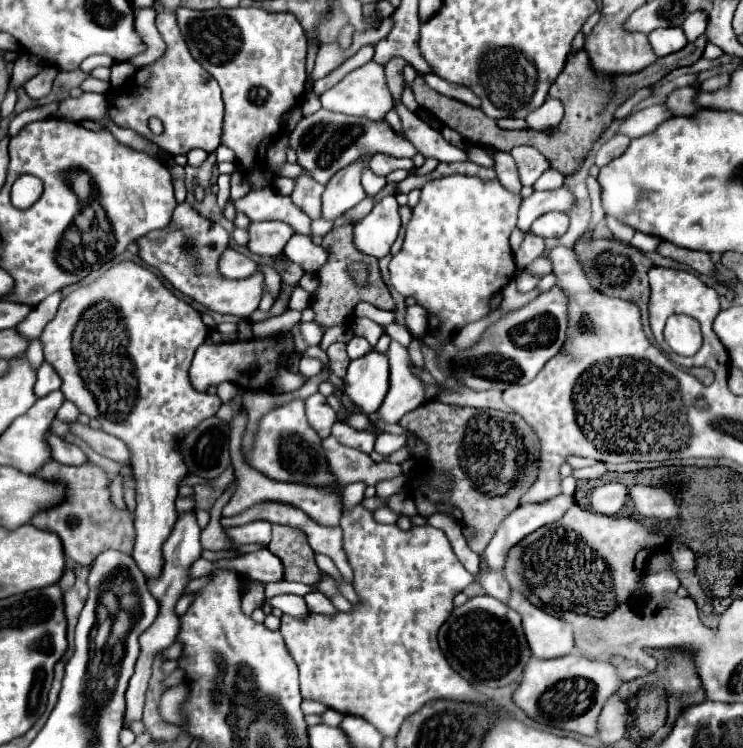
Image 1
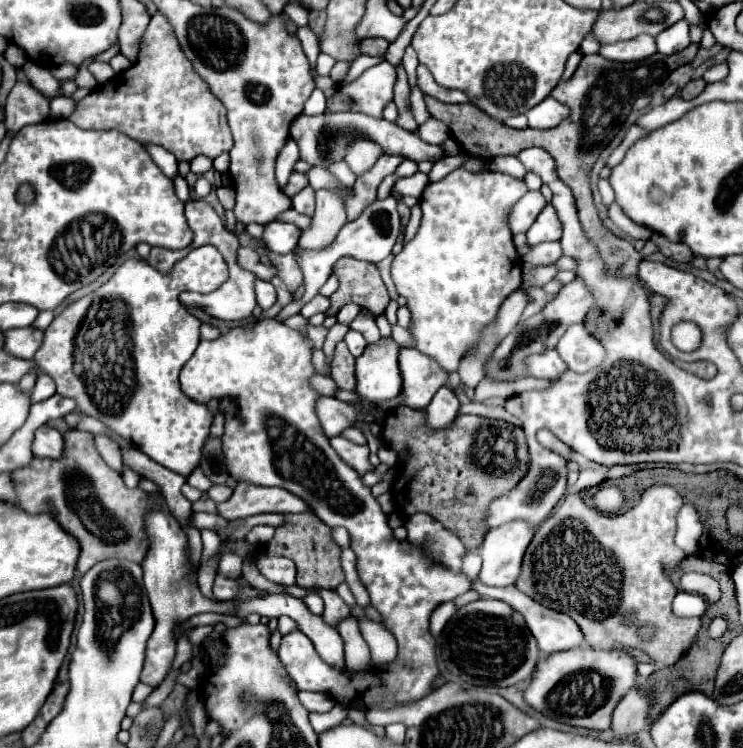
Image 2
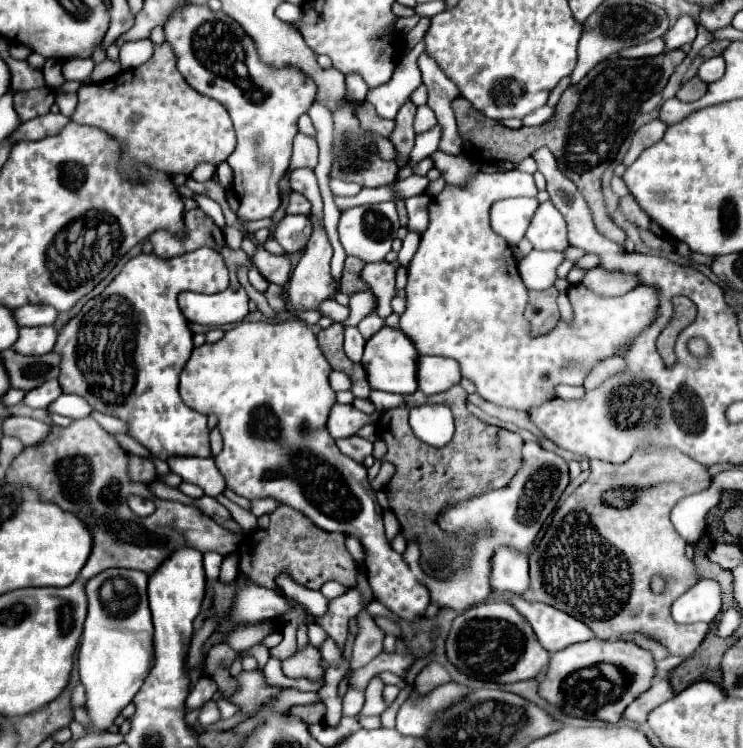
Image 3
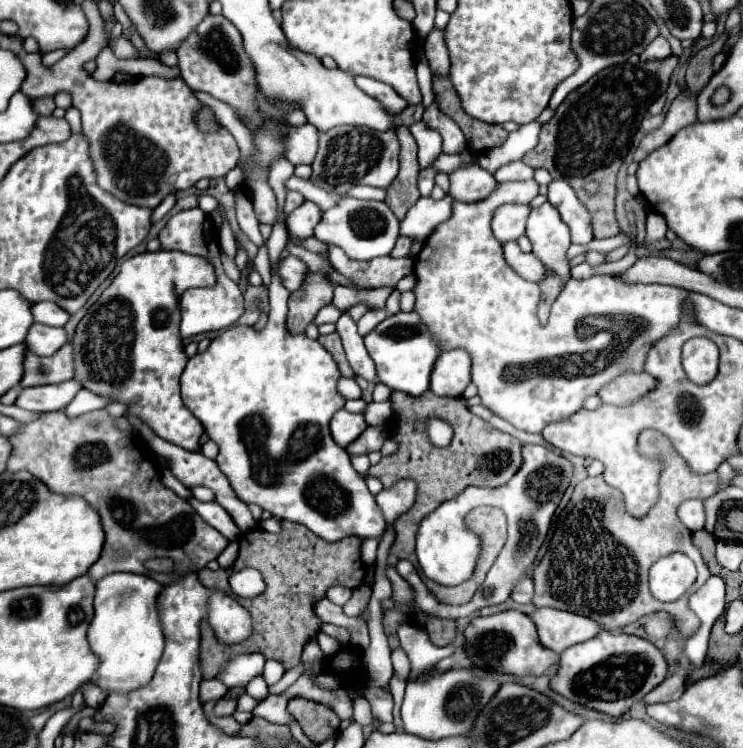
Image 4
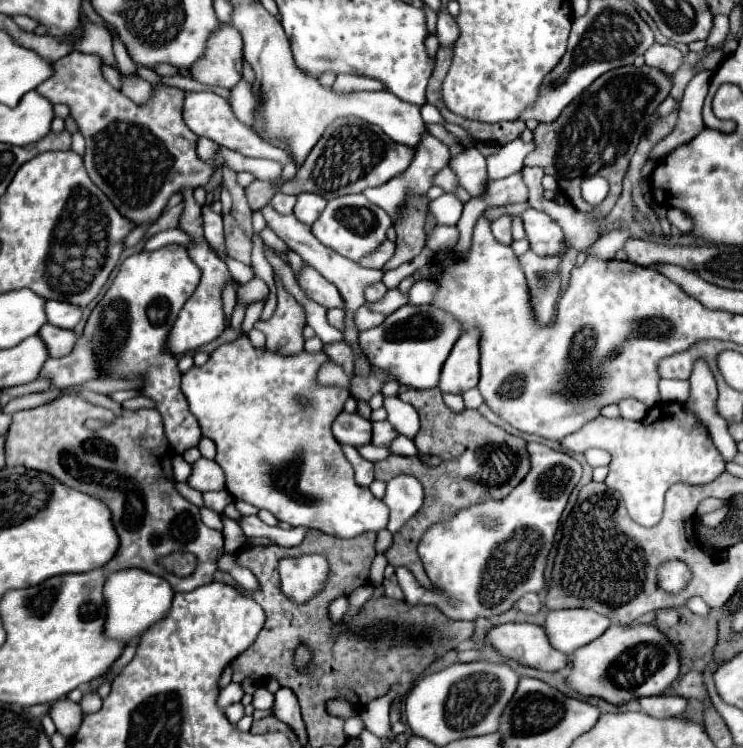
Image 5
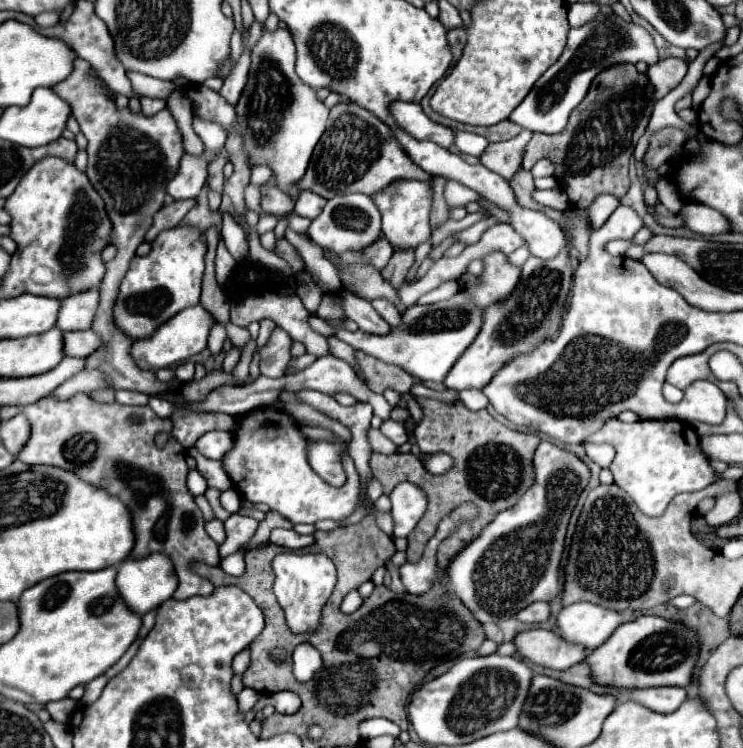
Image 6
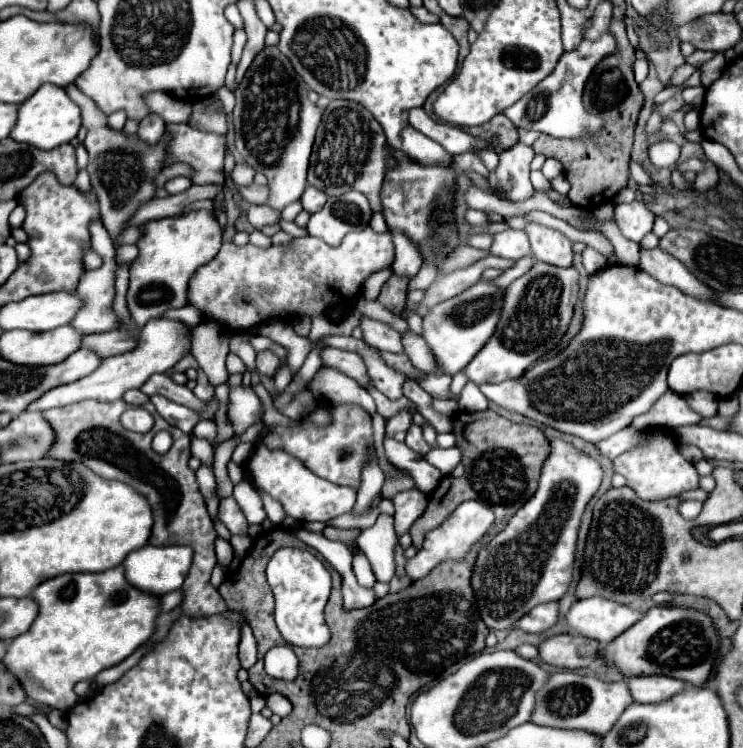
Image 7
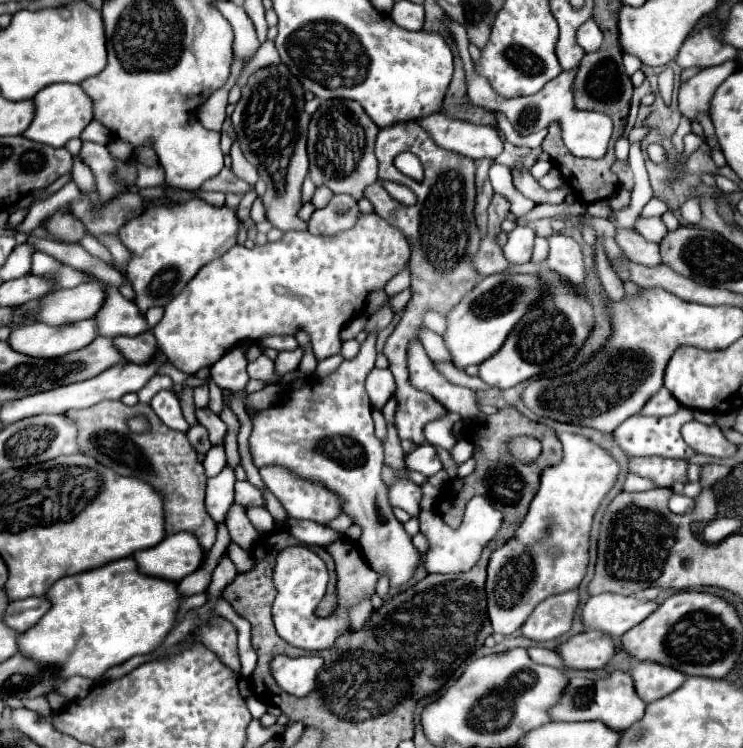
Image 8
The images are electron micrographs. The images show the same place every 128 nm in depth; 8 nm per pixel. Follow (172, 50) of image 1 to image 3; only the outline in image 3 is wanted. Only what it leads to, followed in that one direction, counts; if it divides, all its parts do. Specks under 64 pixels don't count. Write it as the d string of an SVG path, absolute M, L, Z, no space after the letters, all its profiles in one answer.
M166 42L154 46L154 56L142 66L78 88L78 108L72 120L96 126L120 142L120 172L132 184L140 180L142 166L168 176L190 176L202 162L214 166L226 162L236 146L236 134L226 108L188 86L180 72L176 72L176 56L170 48Z

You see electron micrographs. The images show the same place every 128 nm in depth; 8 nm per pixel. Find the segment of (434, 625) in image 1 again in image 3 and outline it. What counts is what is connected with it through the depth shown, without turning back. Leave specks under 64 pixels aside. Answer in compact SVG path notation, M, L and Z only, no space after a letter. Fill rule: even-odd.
M242 322L224 332L222 340L194 348L180 374L180 396L192 410L206 416L214 414L218 418L224 448L214 460L232 492L248 500L274 498L276 502L302 512L324 532L342 532L358 538L366 548L366 570L374 598L400 618L422 618L430 604L428 588L416 582L402 556L396 554L386 540L382 516L374 500L376 492L368 482L366 468L344 456L326 430L330 408L336 404L336 392L328 384L330 372L332 366L318 348L314 332L304 322ZM500 548L496 552L496 556L492 558L492 572L496 572L500 580L500 586L494 586L494 588L500 588L500 590L506 590L506 592L512 592L516 596L522 596L528 588L530 588L530 578L528 578L528 558L524 554L518 554L518 552L512 552L512 548ZM308 646L306 650L298 650L292 658L284 660L282 670L290 678L320 678L324 676L324 670L320 668L320 654L314 646Z

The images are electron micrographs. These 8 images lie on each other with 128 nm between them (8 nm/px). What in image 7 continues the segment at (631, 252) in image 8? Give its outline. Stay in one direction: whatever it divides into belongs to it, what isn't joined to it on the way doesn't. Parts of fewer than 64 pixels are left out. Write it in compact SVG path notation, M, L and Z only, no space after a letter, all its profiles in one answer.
M642 248L640 250L640 268L644 272L648 272L650 276L654 276L656 280L660 280L662 284L676 286L684 294L696 296L700 300L714 298L714 292L704 288L700 284L700 280L696 280L696 276L690 276L690 272L680 264L680 260L676 260L674 256L668 256L660 248L654 248L654 250Z

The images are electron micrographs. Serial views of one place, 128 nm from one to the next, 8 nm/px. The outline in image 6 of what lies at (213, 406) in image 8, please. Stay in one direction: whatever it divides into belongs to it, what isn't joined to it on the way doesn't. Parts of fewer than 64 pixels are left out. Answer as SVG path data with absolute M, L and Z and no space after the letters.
M214 322L214 324L212 324L212 330L210 330L210 336L208 336L206 348L216 356L216 354L222 352L224 340L226 340L226 328L224 328L220 322Z

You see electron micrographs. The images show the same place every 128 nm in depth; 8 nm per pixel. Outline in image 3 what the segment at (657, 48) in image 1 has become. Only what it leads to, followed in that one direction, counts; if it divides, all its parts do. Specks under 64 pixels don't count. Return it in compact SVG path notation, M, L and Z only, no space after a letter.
M682 14L676 20L676 24L670 28L670 32L664 34L666 50L680 48L682 44L690 44L690 42L694 42L694 38L696 38L696 22L694 22L692 16Z

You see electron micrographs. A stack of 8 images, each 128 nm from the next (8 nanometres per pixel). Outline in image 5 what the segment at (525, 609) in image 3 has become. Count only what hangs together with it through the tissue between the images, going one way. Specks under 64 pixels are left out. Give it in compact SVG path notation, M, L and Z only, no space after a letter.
M572 608L548 612L544 630L556 650L572 656L578 648L600 638L610 624L612 620L608 616L588 608Z

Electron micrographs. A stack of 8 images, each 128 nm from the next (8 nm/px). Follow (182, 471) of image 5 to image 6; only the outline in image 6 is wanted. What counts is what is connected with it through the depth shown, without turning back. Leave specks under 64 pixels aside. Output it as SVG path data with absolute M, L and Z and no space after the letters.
M190 470L190 474L188 474L188 490L194 496L202 496L208 490L208 484L206 484L204 476L198 470Z

